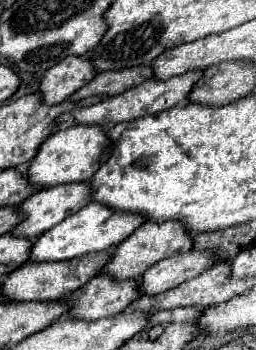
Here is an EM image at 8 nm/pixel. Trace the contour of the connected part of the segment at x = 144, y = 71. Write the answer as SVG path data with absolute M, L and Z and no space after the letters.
M133 66L133 68L121 68L121 70L109 70L99 72L89 84L85 84L81 90L77 90L69 100L81 100L87 96L103 94L103 96L117 96L145 80L153 78L151 66Z

